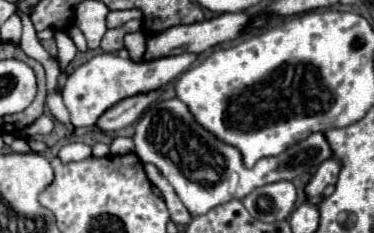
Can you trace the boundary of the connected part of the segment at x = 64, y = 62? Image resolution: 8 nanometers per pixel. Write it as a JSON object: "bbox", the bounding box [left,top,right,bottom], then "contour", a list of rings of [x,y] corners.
{"bbox":[56,31,78,89],"contour":[[[56,31],[56,43],[58,43],[58,67],[60,67],[60,75],[58,75],[58,89],[64,87],[66,81],[66,67],[72,63],[72,59],[76,57],[78,49],[74,45],[74,41],[70,39],[68,33],[64,31]]]}

